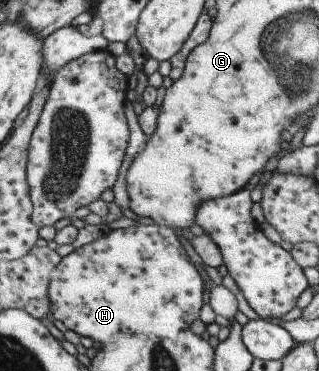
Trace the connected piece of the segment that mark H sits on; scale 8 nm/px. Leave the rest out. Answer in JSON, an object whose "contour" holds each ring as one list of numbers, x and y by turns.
{"contour":[[132,224,122,229,112,229,111,232,104,237,98,238,95,242,75,250,70,255,64,256,61,262,56,266,50,276,50,285,48,288,48,297,50,300,50,310,55,320,63,322,68,329,75,331,79,336,88,336,93,341,101,342,102,345,111,342,115,335,119,334,139,334,143,332,150,337,168,338,172,341,177,338,181,330,189,329,189,325,193,320,197,319,203,306,203,277,195,263,191,261,185,248,179,242,179,238,175,235,172,227,157,224]]}

